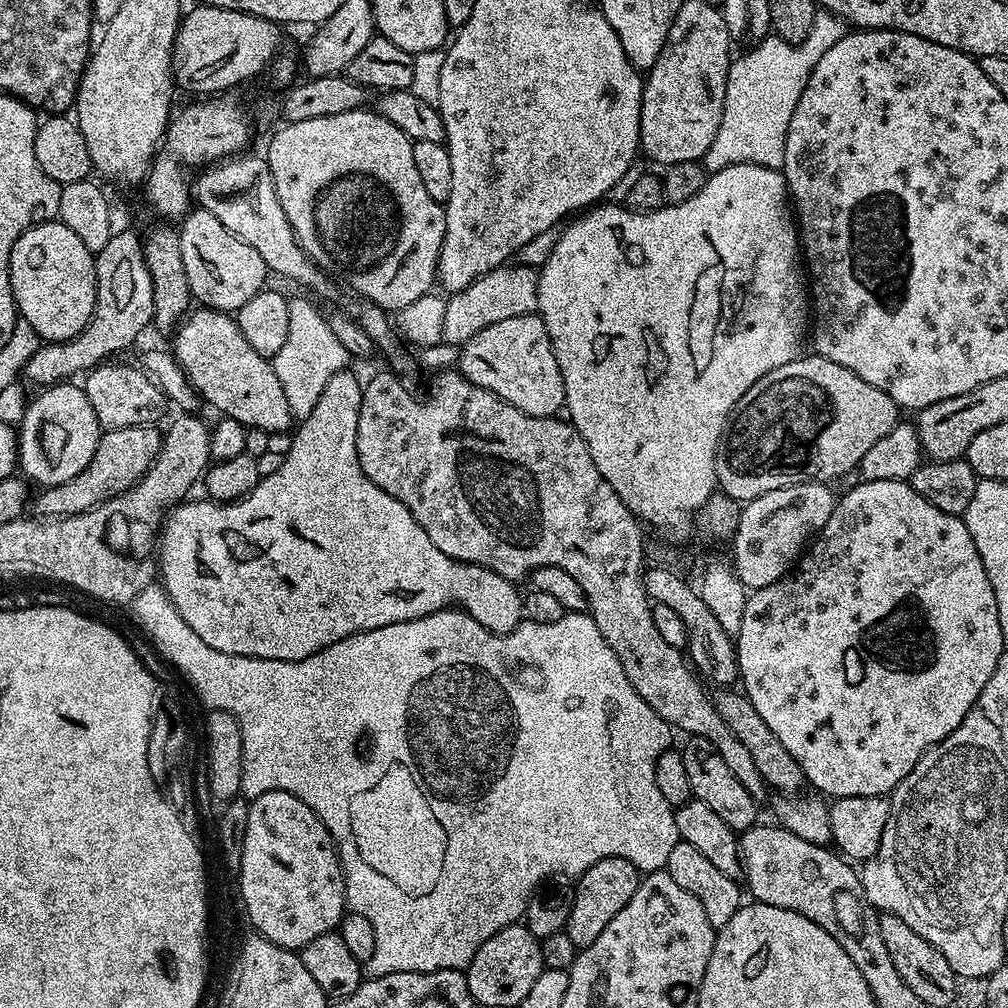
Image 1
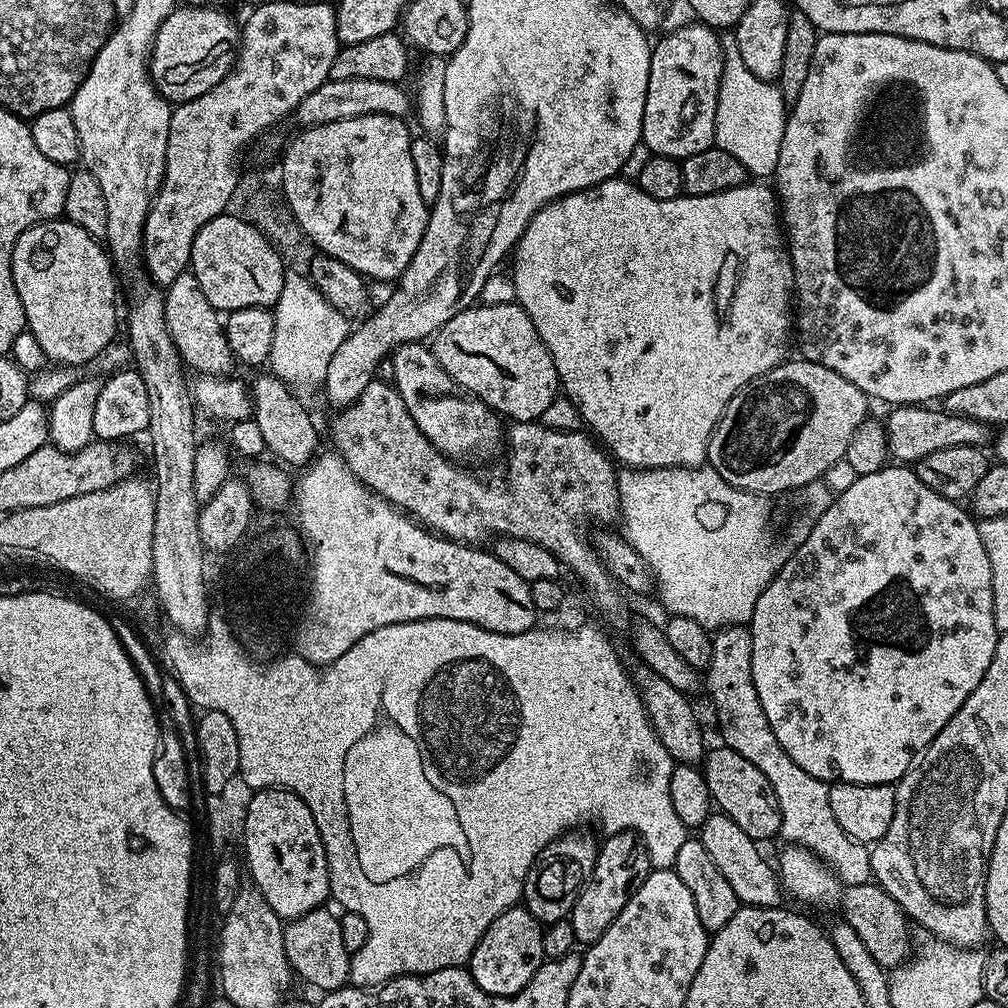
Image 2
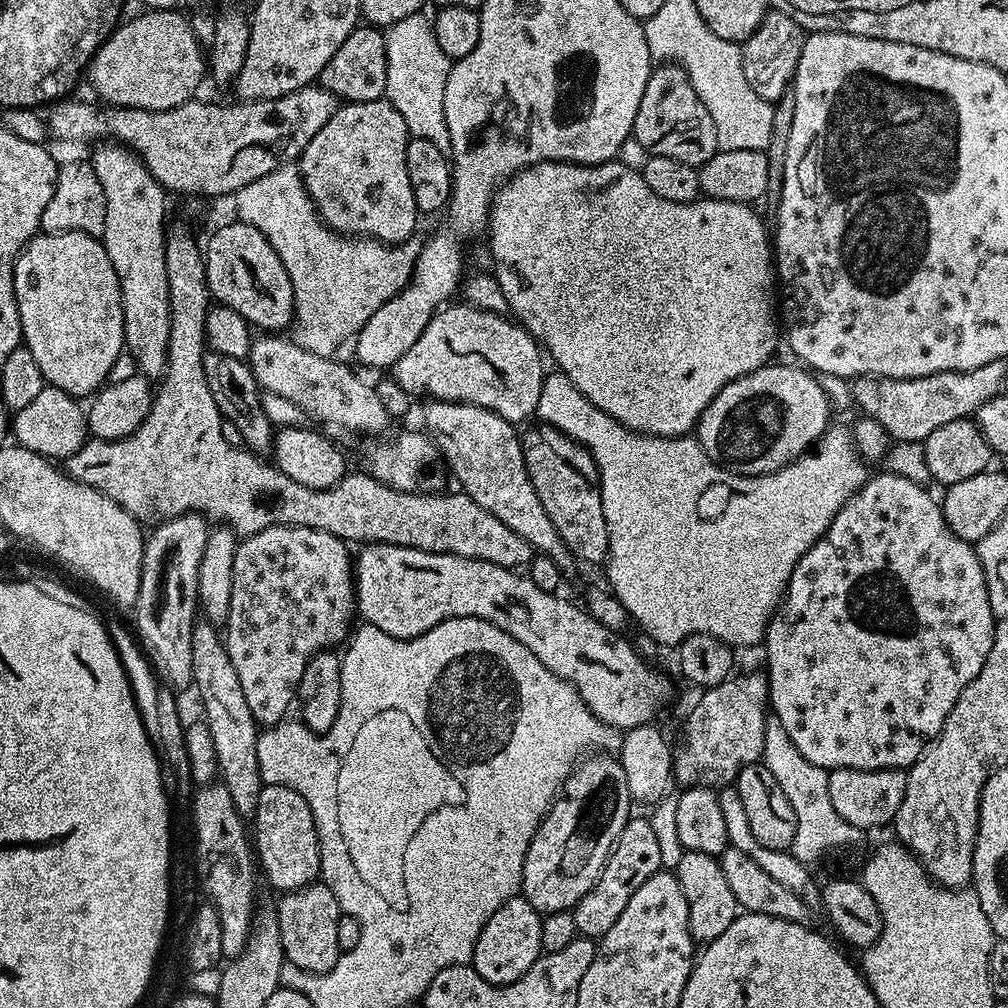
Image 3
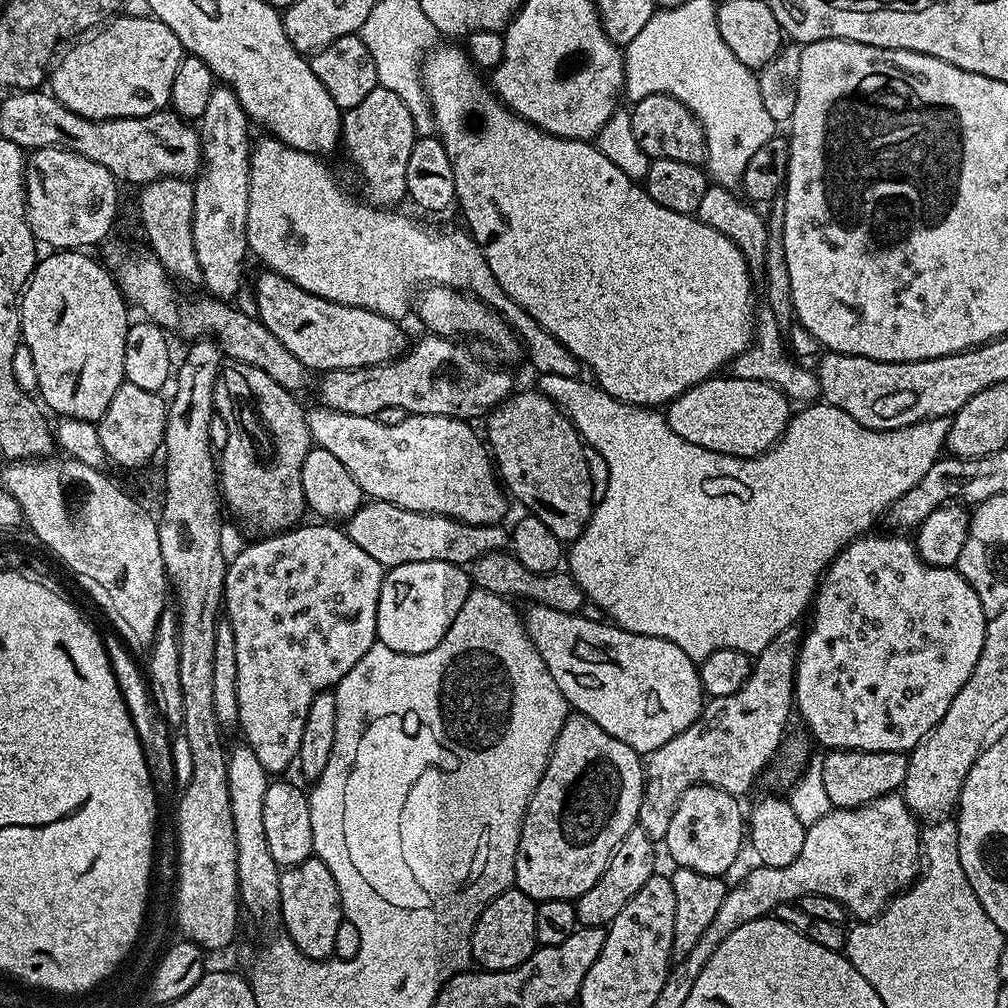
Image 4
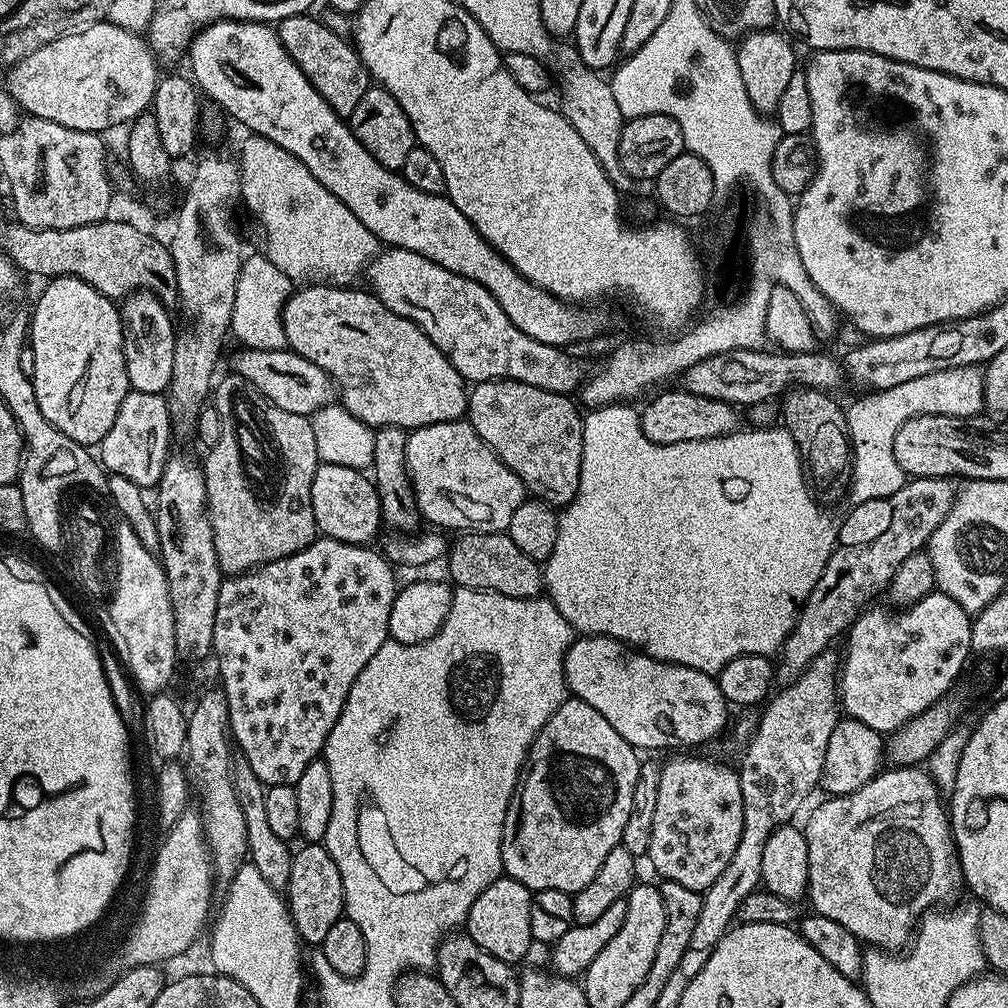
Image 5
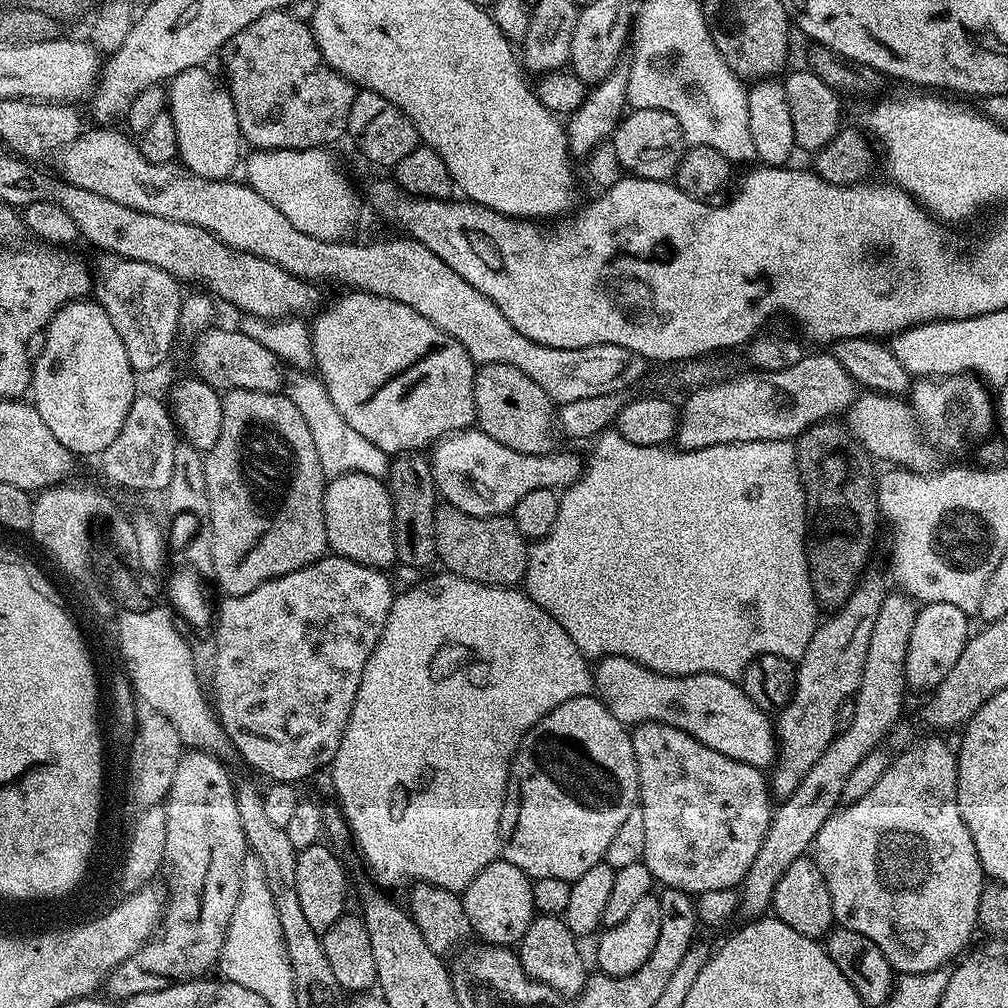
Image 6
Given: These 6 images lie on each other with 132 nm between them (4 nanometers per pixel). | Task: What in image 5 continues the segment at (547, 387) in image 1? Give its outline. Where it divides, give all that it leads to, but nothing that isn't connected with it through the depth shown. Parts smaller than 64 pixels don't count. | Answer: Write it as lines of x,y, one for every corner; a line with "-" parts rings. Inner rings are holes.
288,348
278,350
239,349
240,353
232,360
231,371
246,378
278,410
290,410
290,414
302,414
311,418
334,400
332,380
314,362
302,358

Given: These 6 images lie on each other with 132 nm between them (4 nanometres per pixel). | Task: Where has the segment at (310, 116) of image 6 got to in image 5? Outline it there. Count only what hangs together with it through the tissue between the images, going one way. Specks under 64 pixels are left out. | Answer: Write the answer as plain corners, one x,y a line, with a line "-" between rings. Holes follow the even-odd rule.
312,14
291,16
279,21
278,31
290,58
294,58
308,80
330,102
332,109
342,117
351,117
354,106
362,102
362,94
366,94
370,86
368,68
356,53
355,47
349,41
347,44
334,29
315,20

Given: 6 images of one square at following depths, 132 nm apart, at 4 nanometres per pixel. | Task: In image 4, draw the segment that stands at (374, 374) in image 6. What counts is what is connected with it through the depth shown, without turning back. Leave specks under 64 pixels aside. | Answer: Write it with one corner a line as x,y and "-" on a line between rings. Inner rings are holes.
264,270
261,273
254,287
255,315
305,368
317,368
320,374
336,372
340,368
369,368
389,363
405,351
404,332
397,321
374,310
342,306
318,298
277,272

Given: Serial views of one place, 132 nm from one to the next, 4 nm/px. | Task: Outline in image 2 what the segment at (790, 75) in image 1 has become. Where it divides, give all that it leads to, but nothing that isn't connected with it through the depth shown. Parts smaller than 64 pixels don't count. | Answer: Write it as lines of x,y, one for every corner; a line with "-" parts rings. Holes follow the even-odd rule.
725,35
722,43
724,69
716,111
715,147
738,158
749,177
771,177
778,166
778,154
782,150
784,127
788,121
789,109
784,103
784,95
773,81
758,78
746,70
746,62
742,62
742,54
738,54
735,35

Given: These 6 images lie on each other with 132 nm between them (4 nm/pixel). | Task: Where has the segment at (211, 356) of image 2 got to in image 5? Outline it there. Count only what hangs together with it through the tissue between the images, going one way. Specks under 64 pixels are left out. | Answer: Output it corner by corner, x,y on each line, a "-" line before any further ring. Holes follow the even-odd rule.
228,374
214,388
214,407
222,418
222,435
203,457
204,481
208,494
208,517
214,530
214,548
221,573
239,576
261,568
263,564
298,554
318,539
311,486
321,465
315,448
314,430
309,417
278,410
246,378

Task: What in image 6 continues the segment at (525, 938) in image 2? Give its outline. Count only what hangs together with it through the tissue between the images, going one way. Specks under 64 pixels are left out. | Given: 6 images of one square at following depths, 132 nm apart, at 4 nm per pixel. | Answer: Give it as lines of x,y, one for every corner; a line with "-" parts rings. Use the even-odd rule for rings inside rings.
503,858
493,860
482,869
478,878
464,888
462,899
472,932
480,935
479,939
486,944
519,945
526,934
526,926
530,926
536,912
532,880
525,872
518,870
518,866

